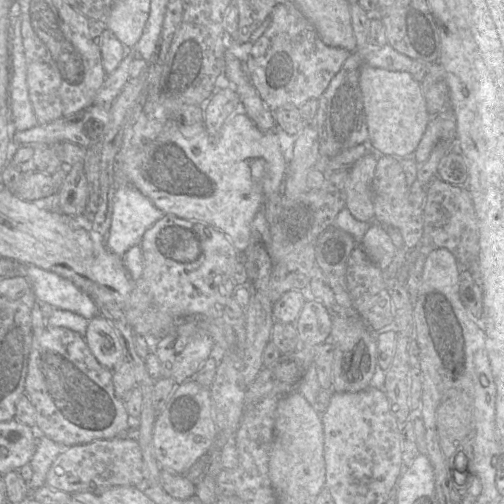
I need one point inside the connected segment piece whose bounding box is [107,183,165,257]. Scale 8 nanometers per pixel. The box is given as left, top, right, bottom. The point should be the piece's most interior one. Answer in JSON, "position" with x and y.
{"position":[133,213]}

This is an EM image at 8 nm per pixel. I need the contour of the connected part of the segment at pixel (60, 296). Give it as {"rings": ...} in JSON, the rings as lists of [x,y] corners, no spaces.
{"rings":[[[21,264],[15,276],[24,276],[29,280],[38,303],[50,304],[57,310],[71,311],[89,321],[100,315],[100,309],[89,295],[54,272],[32,264]]]}

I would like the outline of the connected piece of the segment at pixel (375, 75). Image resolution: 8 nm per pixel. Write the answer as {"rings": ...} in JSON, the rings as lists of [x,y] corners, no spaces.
{"rings":[[[364,65],[360,68],[359,86],[371,150],[399,159],[414,156],[431,118],[420,83],[407,71],[389,71]]]}

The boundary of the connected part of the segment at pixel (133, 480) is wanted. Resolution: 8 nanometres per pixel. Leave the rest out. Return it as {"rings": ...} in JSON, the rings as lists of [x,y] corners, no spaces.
{"rings":[[[125,435],[68,448],[51,465],[45,485],[69,494],[75,492],[101,494],[112,487],[141,487],[143,484],[145,484],[143,456],[139,442]]]}

